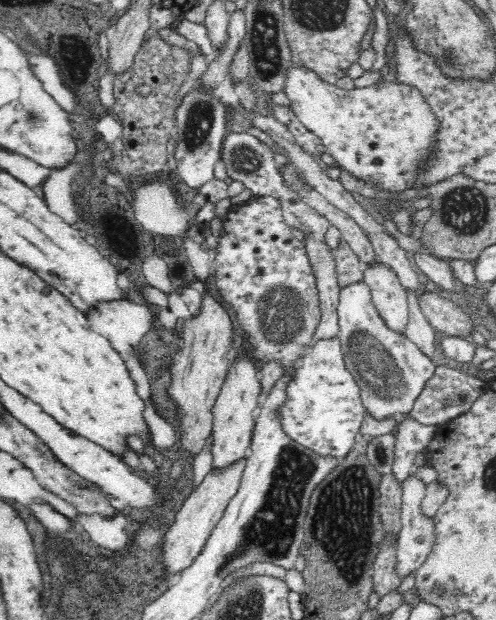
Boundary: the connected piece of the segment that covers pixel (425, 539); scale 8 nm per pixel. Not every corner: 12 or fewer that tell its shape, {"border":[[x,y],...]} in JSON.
{"border":[[401,482],[400,576],[424,563],[436,545],[433,518],[421,506],[426,483]]}

